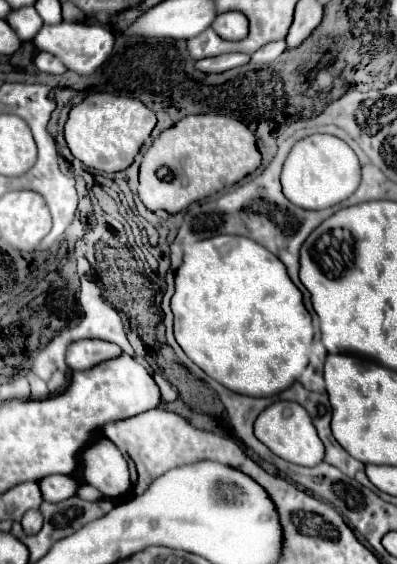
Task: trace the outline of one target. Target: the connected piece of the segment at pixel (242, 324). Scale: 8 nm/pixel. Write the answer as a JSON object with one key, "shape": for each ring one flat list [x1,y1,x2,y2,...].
{"shape":[[214,236,214,238,200,240,200,242,188,246,186,254,184,254,184,262,176,270,176,292,172,296,172,312,174,312,174,336,176,336,176,342,182,346,182,350,186,352,186,356,196,366,200,366,210,378,214,378,216,382,220,382,228,390,234,390,236,394,276,396,282,390,290,388,298,380,298,376,304,372,304,368,308,366,310,346,312,346,312,338,314,338,314,326,312,326,312,318,310,318,308,310,302,304,302,294,294,286,294,282,290,280,290,276,286,272,286,266,274,254,270,254,264,246,260,246,258,242,254,242,250,238,244,238,244,236]]}

